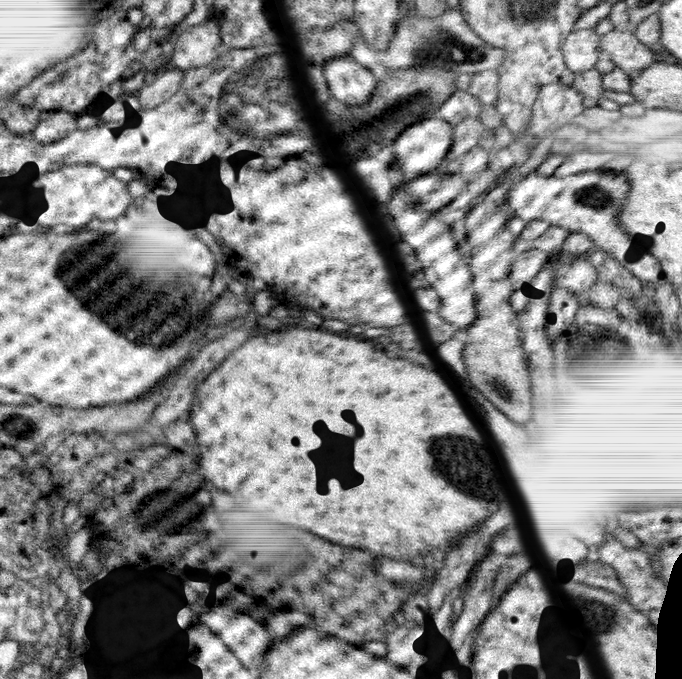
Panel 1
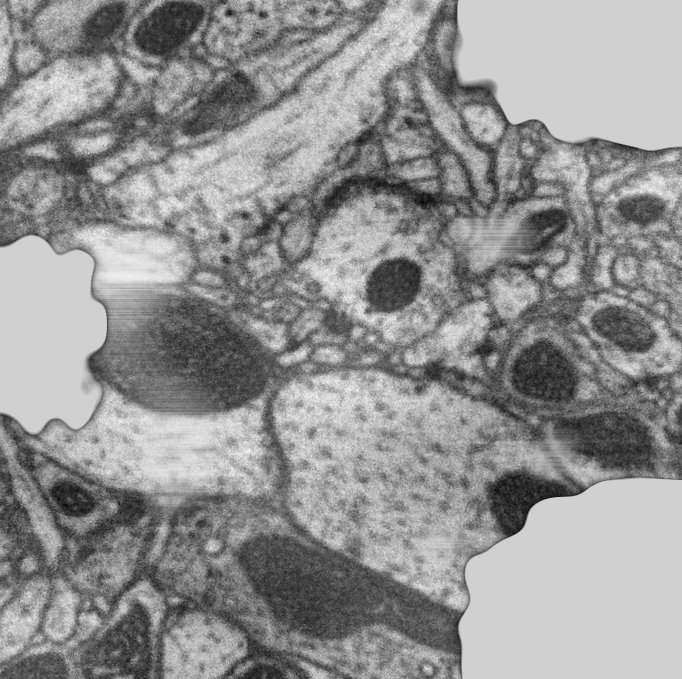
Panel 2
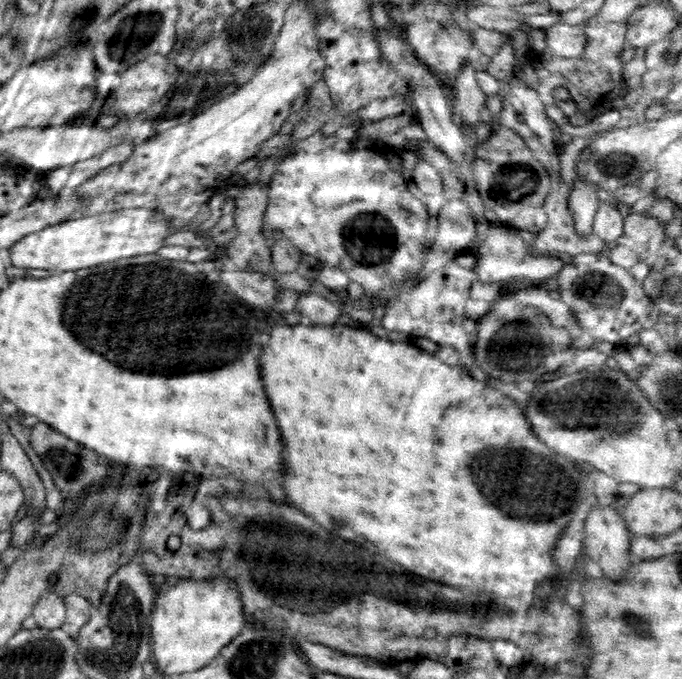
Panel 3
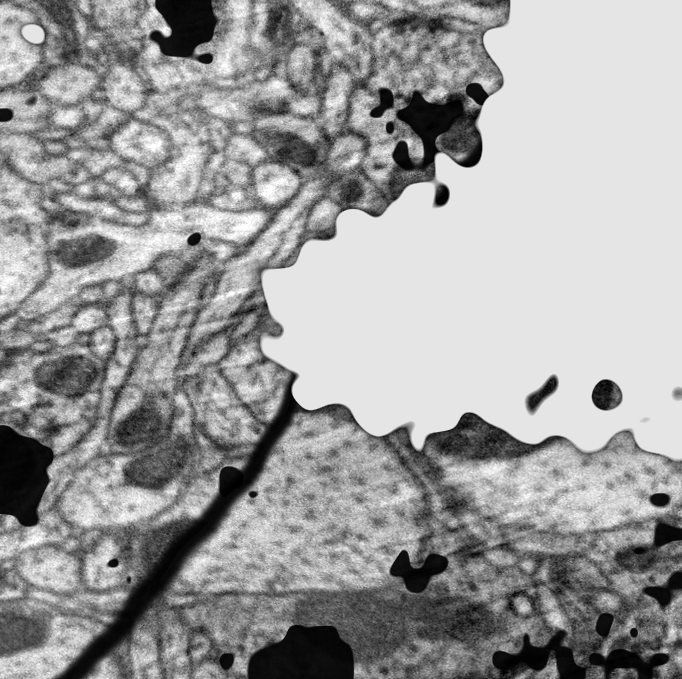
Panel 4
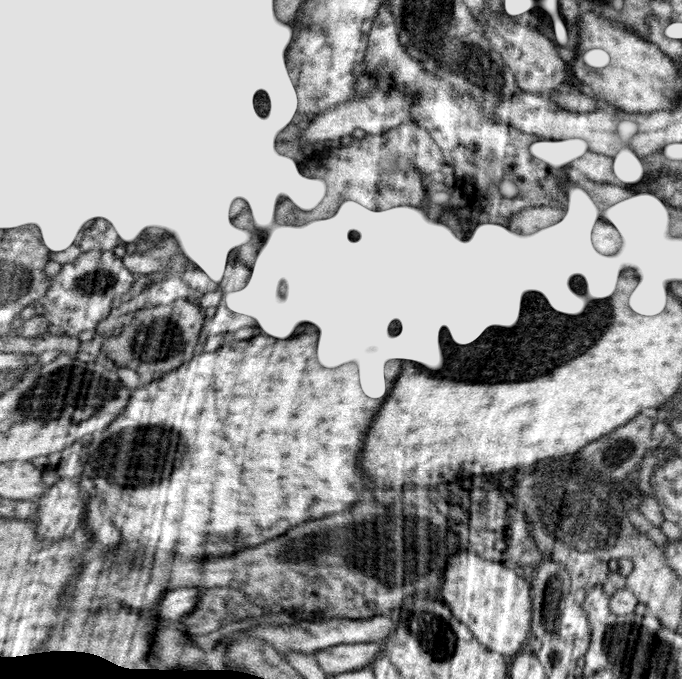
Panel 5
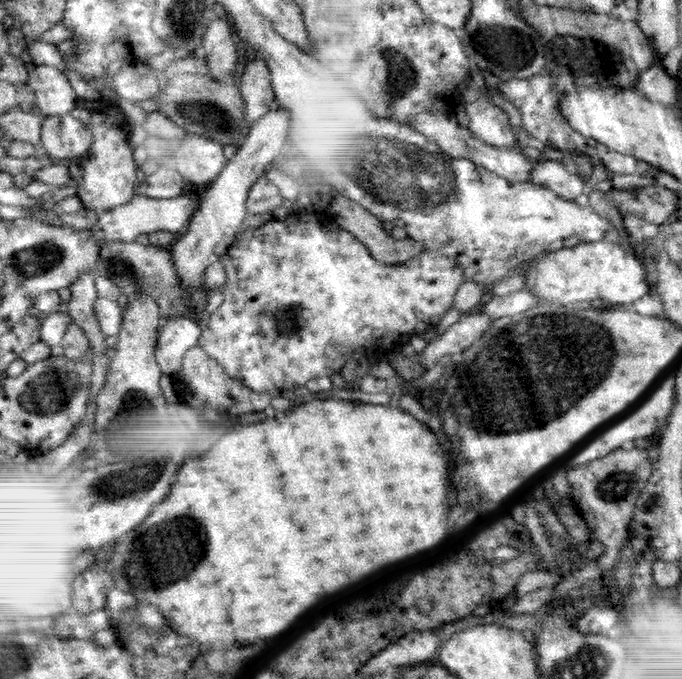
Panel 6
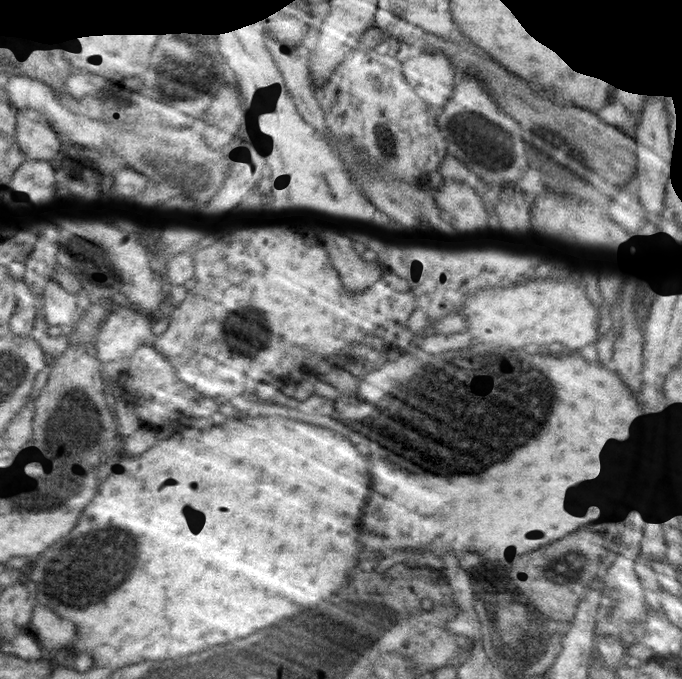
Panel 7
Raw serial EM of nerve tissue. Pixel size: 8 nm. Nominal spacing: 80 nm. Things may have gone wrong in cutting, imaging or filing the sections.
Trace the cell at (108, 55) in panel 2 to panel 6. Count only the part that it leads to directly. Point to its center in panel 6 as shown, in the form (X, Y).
(626, 120)

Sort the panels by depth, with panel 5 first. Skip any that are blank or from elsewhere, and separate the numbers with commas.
5, 3, 2, 7, 6, 4, 1

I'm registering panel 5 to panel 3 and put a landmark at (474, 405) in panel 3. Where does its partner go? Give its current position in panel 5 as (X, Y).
(186, 387)

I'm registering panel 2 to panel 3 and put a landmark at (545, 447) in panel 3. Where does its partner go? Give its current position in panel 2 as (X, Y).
(579, 485)

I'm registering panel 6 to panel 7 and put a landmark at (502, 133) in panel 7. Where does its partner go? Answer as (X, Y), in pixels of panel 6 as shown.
(513, 40)

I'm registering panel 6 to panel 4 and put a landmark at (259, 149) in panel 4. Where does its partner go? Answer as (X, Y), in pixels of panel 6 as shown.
(188, 127)

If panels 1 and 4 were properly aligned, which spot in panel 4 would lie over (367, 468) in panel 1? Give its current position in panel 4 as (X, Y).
(239, 528)

